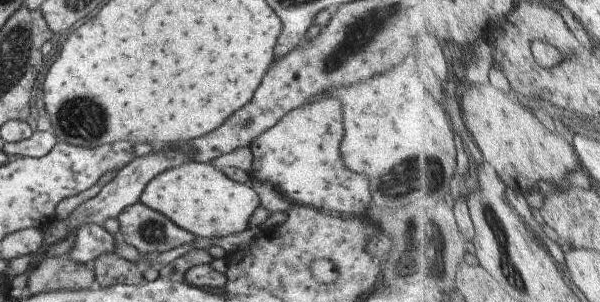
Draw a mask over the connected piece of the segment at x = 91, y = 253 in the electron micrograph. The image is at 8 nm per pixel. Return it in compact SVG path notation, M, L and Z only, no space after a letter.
M85 223L77 230L76 240L65 256L73 261L91 265L100 255L115 251L115 235L111 235L97 223Z

